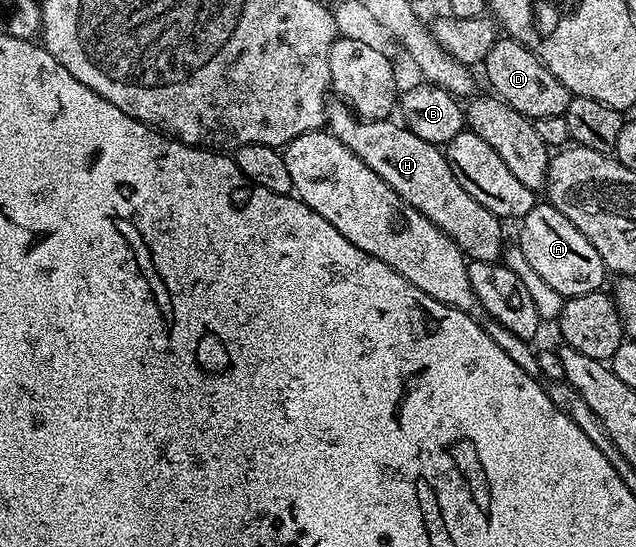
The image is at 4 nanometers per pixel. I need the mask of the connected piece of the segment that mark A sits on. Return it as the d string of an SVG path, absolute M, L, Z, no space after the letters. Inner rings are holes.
M536 203L521 219L516 247L528 259L528 263L555 291L567 297L579 297L599 292L608 278L608 270L600 259L600 251L584 239L582 232L556 207L549 203Z

